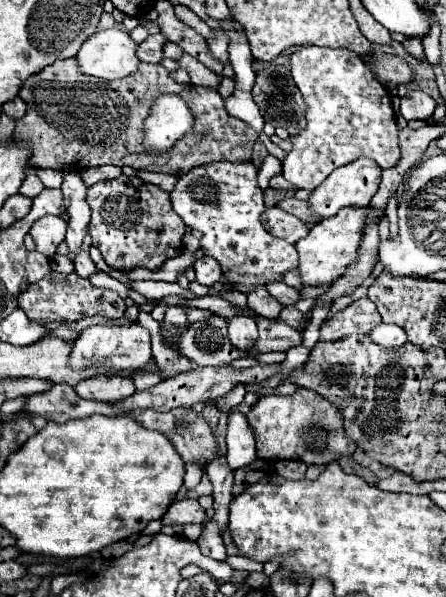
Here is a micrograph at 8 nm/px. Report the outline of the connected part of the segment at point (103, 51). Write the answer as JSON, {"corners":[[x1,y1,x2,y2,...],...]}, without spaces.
{"corners":[[119,28,103,30,93,34,77,52,79,70,83,74,101,78,101,80,117,80,137,72,137,44,131,40,129,32]]}

